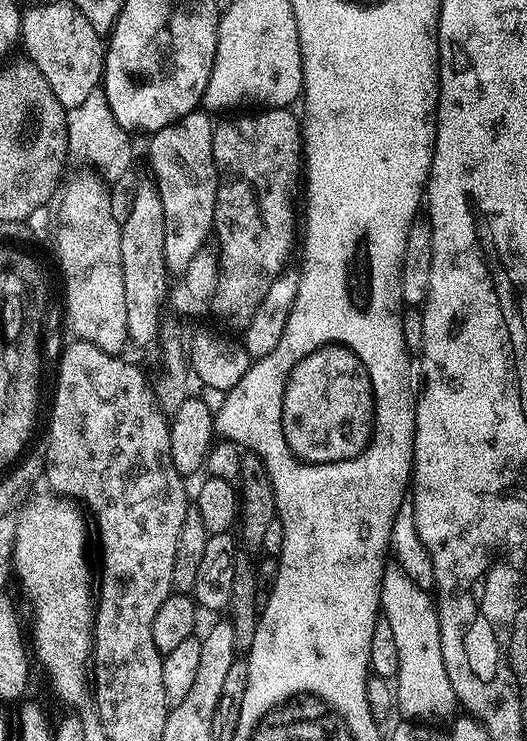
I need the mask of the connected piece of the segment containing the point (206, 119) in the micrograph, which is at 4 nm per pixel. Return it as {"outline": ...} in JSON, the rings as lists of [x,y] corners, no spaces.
{"outline":[[[197,110],[151,133],[149,139],[152,140],[148,144],[148,160],[152,163],[150,174],[162,198],[162,214],[166,218],[164,257],[172,274],[183,274],[190,258],[209,243],[207,240],[214,232],[220,175],[214,158],[213,127],[213,117],[207,111]]]}

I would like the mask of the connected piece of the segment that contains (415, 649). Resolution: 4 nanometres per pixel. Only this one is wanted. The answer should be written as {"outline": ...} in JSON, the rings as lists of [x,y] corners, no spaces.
{"outline":[[[394,562],[384,570],[380,583],[380,610],[390,622],[394,633],[394,646],[398,646],[398,674],[394,681],[395,711],[408,722],[451,721],[458,712],[454,686],[450,686],[450,674],[446,674],[446,662],[442,662],[442,634],[436,613],[436,601],[429,589],[418,586],[406,570]]]}

